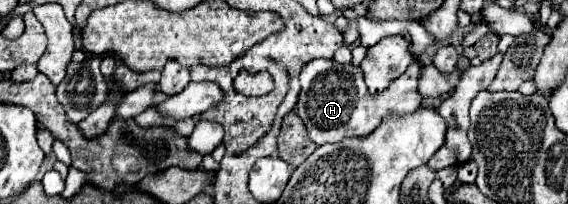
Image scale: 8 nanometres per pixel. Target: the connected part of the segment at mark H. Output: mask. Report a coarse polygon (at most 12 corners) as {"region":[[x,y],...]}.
{"region":[[313,59],[295,111],[315,145],[413,113],[423,63],[371,95],[359,65]]}

